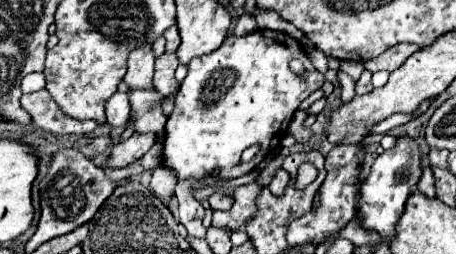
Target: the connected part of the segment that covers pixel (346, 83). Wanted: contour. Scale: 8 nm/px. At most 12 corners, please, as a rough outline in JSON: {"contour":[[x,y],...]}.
{"contour":[[339,71],[339,83],[343,89],[341,101],[355,97],[353,79]]}

